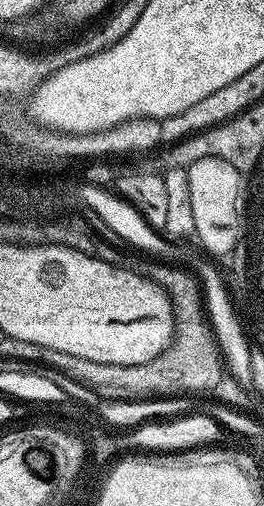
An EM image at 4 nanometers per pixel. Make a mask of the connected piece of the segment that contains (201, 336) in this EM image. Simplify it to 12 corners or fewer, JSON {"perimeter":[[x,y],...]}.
{"perimeter":[[153,262],[171,284],[175,334],[135,366],[123,392],[136,398],[211,392],[223,354],[203,289],[182,266]]}

